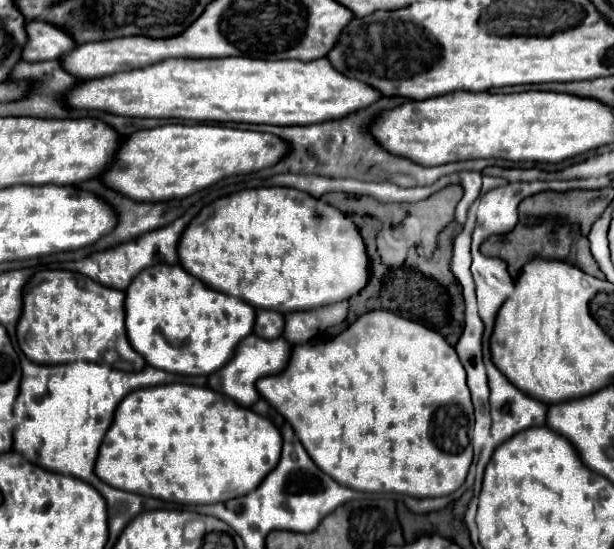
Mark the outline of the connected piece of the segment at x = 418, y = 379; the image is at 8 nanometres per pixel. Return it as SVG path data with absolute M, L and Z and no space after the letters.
M386 310L368 312L330 342L314 344L314 346L296 344L292 348L292 356L290 356L286 370L276 376L260 378L260 382L256 382L256 388L260 396L272 402L272 406L292 424L298 440L302 442L310 458L316 462L316 466L324 470L330 478L334 478L336 482L348 488L354 488L360 492L392 492L392 494L404 494L404 496L414 496L414 498L434 498L434 496L448 496L456 492L468 476L468 470L472 464L472 442L468 440L466 432L468 432L468 414L474 414L474 408L472 408L470 390L466 386L466 370L456 350L446 342L446 338L442 334L436 334L436 330L430 330L422 324L400 318Z

